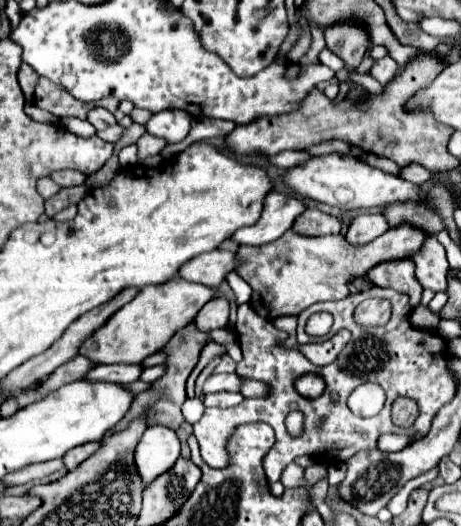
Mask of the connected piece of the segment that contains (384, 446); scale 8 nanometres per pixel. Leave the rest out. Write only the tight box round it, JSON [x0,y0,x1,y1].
[377,434,421,452]

